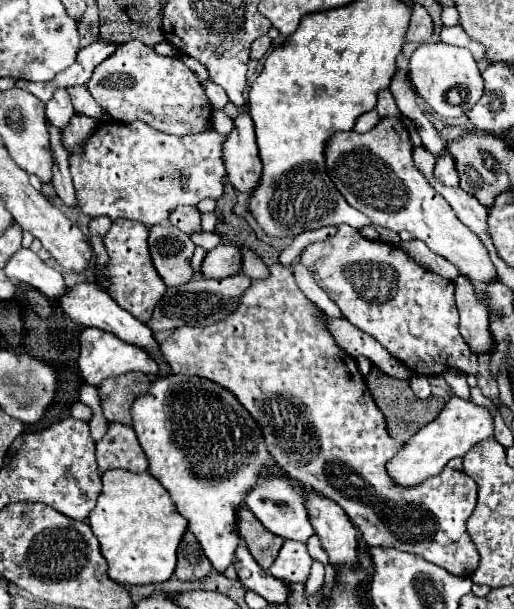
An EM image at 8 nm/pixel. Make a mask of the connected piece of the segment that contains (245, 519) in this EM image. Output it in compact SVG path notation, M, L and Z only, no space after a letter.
M246 507L238 509L238 533L246 541L252 557L256 559L256 563L262 569L268 569L274 563L274 559L284 543L282 537L264 529L260 525L260 521Z

